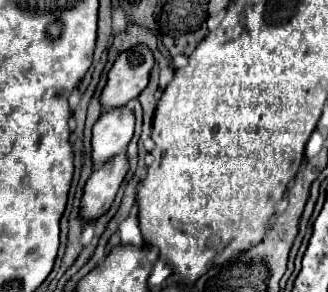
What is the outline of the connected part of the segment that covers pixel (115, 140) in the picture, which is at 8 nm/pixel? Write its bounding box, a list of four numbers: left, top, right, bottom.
[91,108,135,164]

